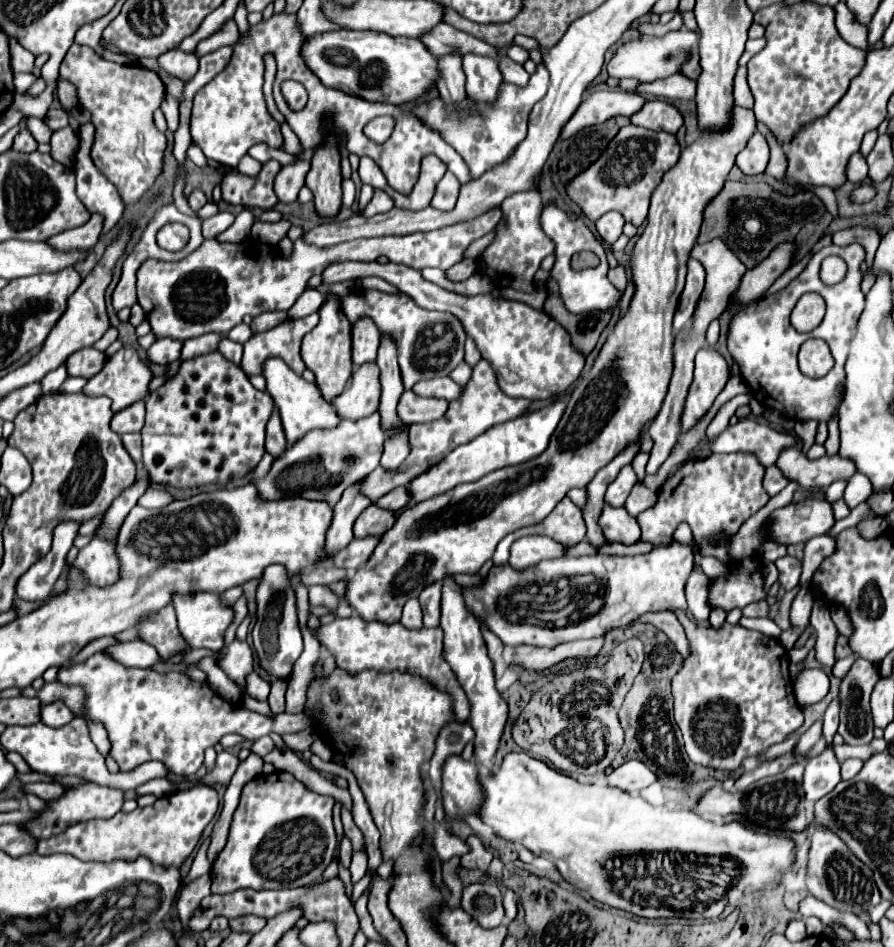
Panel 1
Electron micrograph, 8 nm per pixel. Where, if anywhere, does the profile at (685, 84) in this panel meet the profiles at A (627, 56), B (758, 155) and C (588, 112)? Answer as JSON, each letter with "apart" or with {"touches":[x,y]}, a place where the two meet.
{"A":{"touches":[660,78]},"B":"apart","C":{"touches":[642,94]}}

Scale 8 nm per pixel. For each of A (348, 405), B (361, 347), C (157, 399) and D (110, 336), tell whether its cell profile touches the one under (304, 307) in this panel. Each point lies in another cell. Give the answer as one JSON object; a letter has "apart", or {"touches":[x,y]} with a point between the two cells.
{"A":"apart","B":"apart","C":"apart","D":"apart"}

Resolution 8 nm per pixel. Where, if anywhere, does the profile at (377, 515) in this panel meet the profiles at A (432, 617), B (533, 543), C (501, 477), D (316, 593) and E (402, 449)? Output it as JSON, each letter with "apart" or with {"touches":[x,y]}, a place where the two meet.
{"A":"apart","B":"apart","C":{"touches":[390,528]},"D":"apart","E":"apart"}

